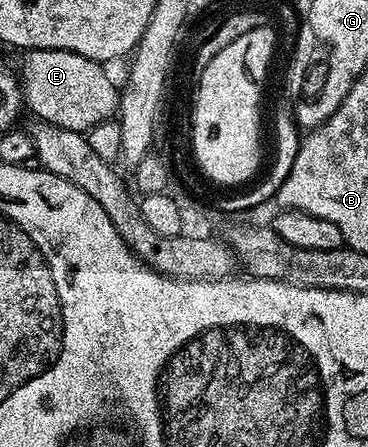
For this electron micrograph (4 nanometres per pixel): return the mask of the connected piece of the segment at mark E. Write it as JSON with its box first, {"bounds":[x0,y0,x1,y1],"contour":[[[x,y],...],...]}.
{"bounds":[18,51,118,133],"contour":[[[33,51],[23,52],[24,60],[20,63],[18,78],[23,102],[37,116],[37,120],[52,123],[62,129],[87,133],[99,123],[107,123],[118,111],[118,87],[112,84],[112,79],[107,75],[105,64],[95,63],[90,57],[82,57],[78,53],[69,51]]]}

